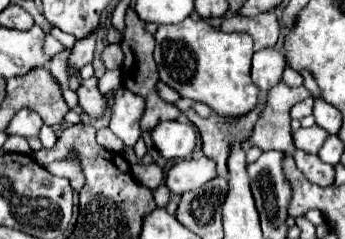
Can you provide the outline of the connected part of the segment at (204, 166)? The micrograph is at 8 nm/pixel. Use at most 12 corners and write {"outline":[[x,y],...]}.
{"outline":[[186,158],[166,174],[166,186],[184,194],[216,176],[214,160]]}

